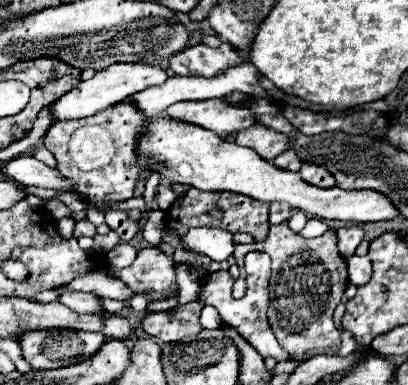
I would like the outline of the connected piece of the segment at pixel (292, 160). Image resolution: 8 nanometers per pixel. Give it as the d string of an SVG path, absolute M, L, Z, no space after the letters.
M288 148L286 152L282 152L280 156L276 156L274 158L274 164L276 166L280 166L280 168L284 168L284 170L300 170L300 166L302 166L302 162L298 160L298 156L296 156L296 148Z

